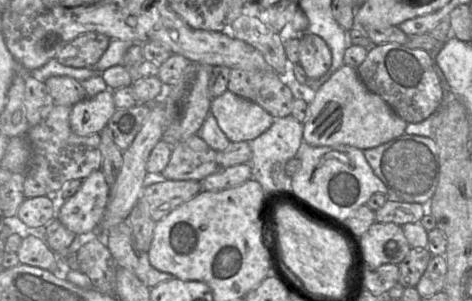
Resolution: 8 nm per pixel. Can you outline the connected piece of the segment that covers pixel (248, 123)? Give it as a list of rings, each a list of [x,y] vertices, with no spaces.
[[[229,90],[212,98],[210,113],[231,142],[255,139],[265,132],[275,119],[257,103]]]

